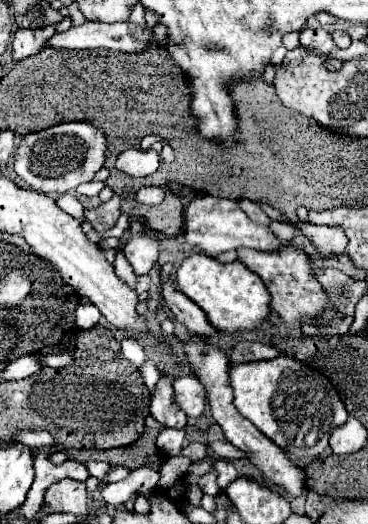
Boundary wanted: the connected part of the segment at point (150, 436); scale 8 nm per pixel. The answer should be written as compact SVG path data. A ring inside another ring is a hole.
M146 428L144 434L134 444L122 446L122 448L116 448L116 450L96 452L96 458L104 460L108 464L124 466L124 468L150 466L154 470L160 470L162 464L166 462L166 456L164 456L164 452L160 452L156 448L156 436L158 436L158 430Z

